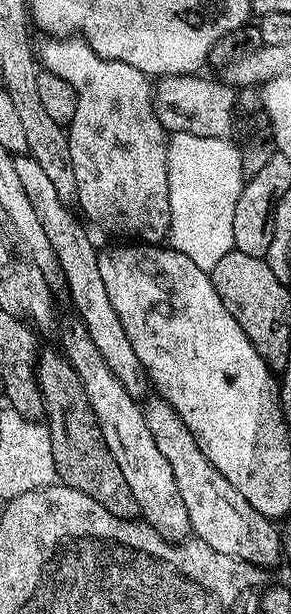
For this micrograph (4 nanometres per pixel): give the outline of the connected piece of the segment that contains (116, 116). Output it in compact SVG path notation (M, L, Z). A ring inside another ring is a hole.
M47 36L42 40L44 42L37 46L40 67L53 72L53 76L61 76L61 80L69 80L73 92L77 92L77 112L69 127L71 135L67 143L69 156L73 156L73 172L77 176L79 193L77 206L82 217L88 223L96 222L101 229L116 234L119 240L134 240L139 244L166 243L171 232L167 163L169 135L157 118L152 79L129 64L121 64L121 60L105 60L97 56L97 52L93 52L93 48L78 36Z

